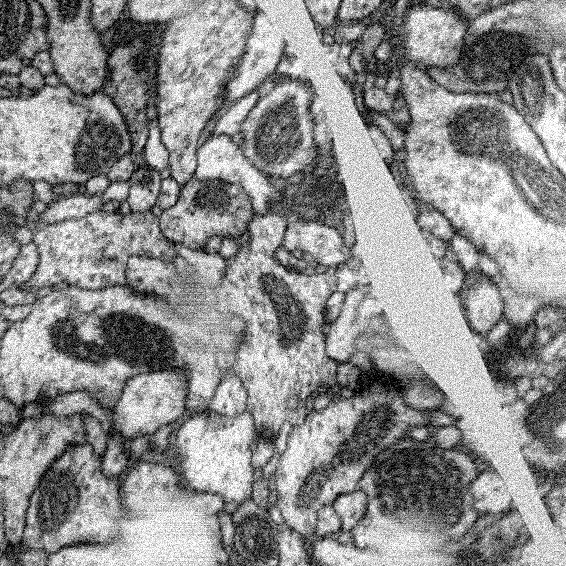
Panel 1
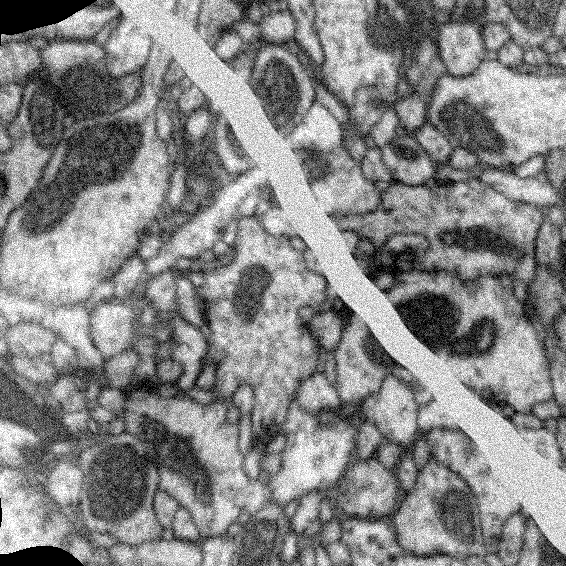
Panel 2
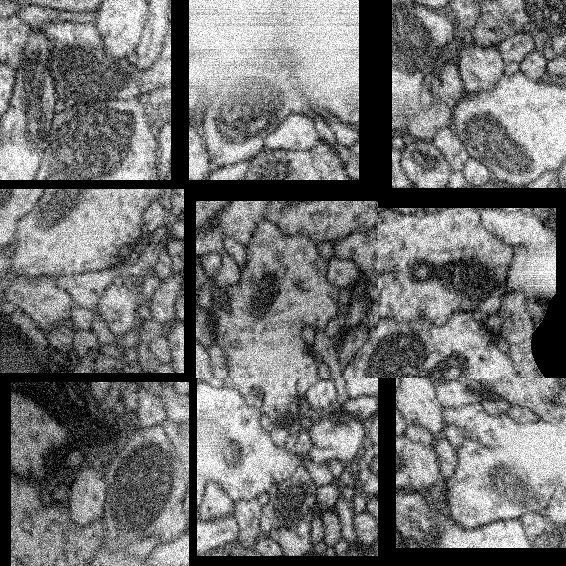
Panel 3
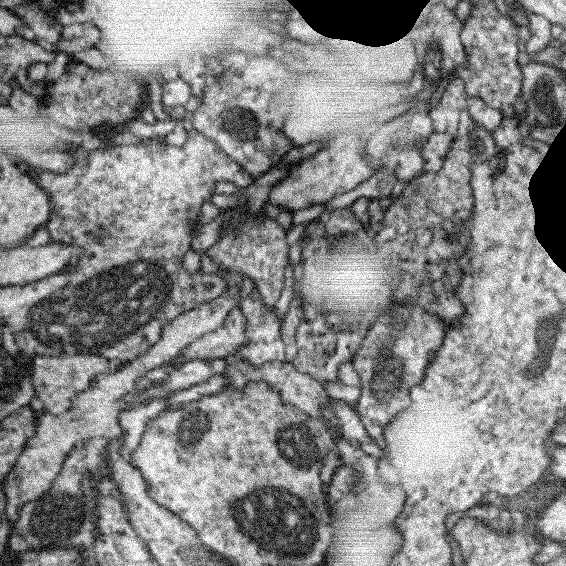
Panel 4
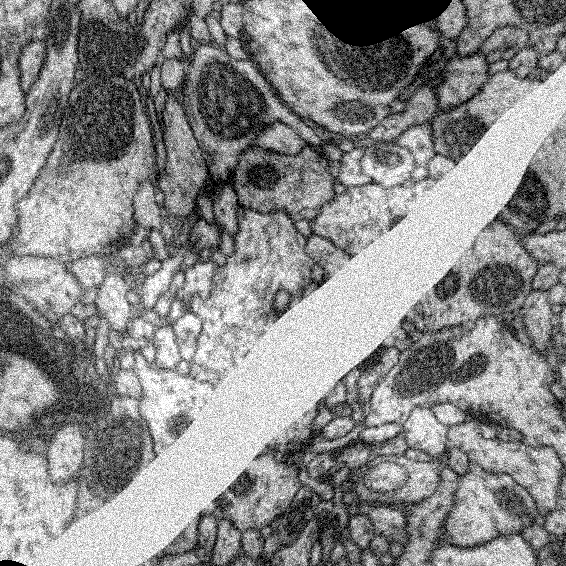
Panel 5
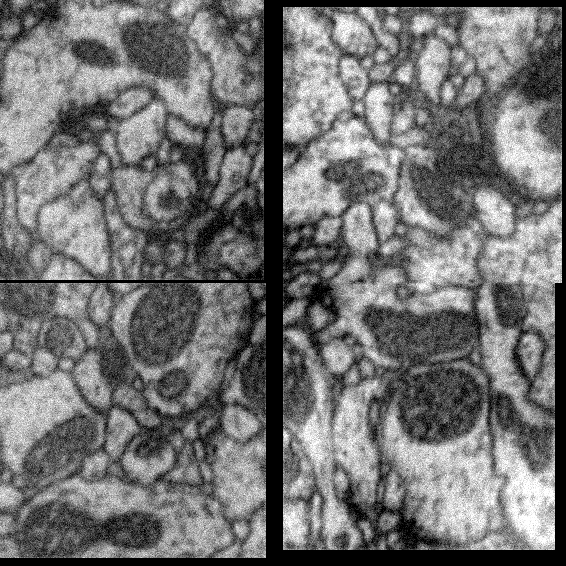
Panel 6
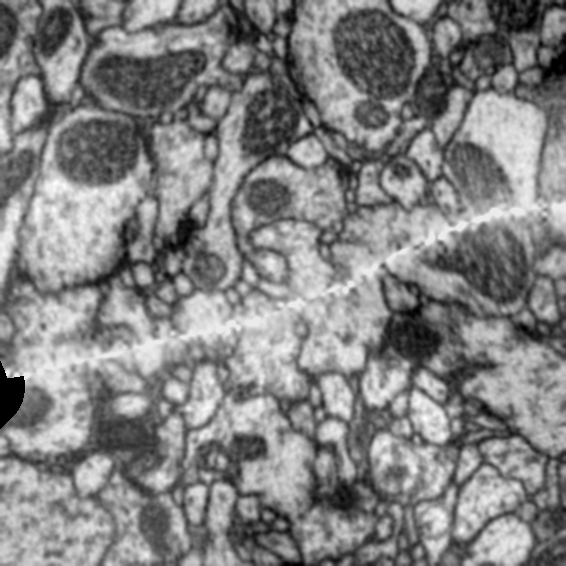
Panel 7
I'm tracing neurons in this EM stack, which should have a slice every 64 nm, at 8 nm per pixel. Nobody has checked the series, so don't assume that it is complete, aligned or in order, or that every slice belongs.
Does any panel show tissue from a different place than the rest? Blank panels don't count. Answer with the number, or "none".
4

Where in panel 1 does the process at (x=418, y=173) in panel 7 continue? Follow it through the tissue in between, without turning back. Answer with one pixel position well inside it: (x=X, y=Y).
(x=143, y=188)

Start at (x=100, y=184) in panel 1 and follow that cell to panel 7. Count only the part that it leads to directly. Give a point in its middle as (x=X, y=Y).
(x=447, y=198)

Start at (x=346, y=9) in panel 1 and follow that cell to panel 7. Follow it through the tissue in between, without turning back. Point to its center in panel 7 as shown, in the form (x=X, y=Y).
(x=201, y=2)

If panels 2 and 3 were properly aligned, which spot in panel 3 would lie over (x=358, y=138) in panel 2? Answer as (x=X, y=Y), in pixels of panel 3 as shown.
(x=340, y=136)

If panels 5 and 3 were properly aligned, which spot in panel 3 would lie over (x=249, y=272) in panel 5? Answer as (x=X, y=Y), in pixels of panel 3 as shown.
(x=275, y=298)

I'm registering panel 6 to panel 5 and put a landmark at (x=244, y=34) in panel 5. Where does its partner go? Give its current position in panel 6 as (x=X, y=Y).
(x=247, y=318)

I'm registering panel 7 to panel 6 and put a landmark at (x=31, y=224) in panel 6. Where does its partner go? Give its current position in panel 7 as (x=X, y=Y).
(x=530, y=491)

